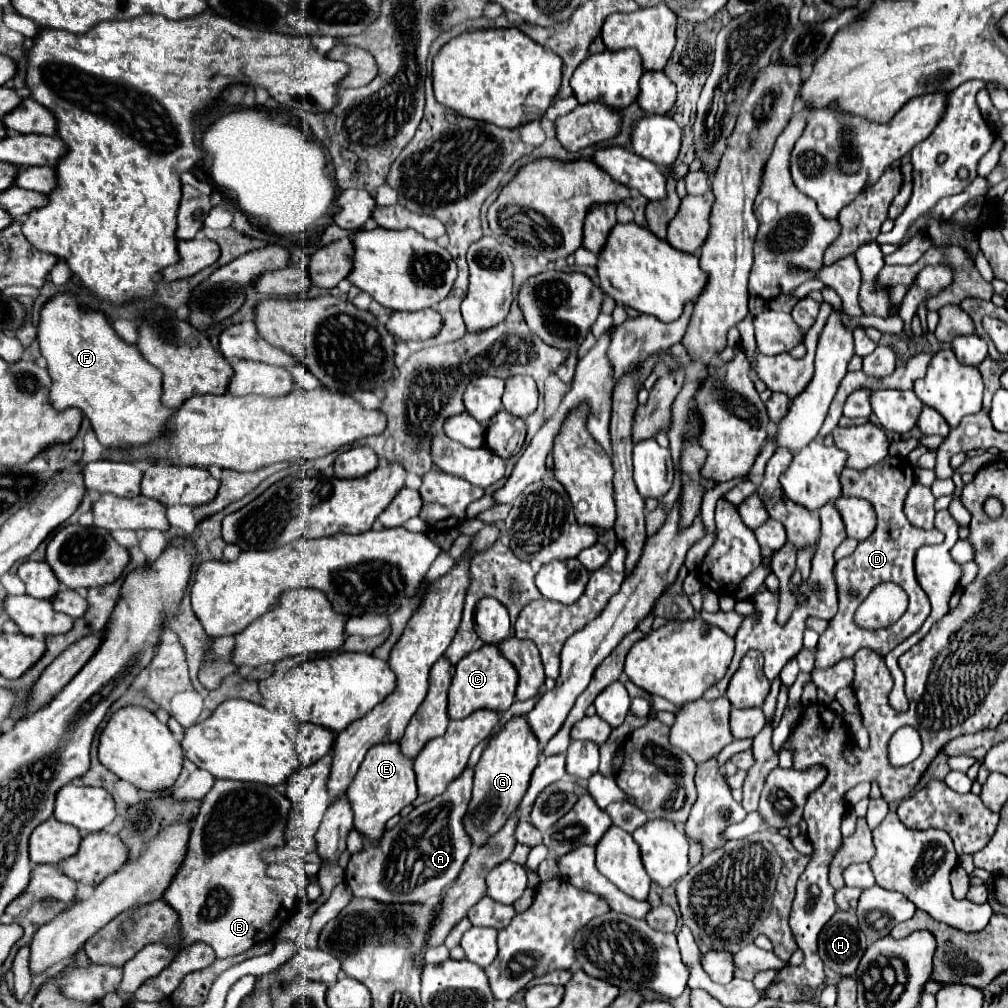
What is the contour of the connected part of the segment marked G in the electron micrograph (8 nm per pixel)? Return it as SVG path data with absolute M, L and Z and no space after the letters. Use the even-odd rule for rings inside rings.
M526 714L500 724L494 734L488 738L488 744L480 756L480 762L474 768L474 790L468 814L464 818L464 826L474 844L484 844L486 838L496 834L510 814L518 808L524 790L528 790L528 778L538 764L542 748L538 738L534 736Z

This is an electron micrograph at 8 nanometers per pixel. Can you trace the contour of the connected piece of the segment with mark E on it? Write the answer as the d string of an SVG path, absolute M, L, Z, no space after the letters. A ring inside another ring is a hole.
M380 742L372 746L352 784L348 786L348 798L354 810L354 828L368 838L380 838L384 824L416 798L414 760L400 750L398 742Z

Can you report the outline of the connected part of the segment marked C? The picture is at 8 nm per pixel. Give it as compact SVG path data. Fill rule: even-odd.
M484 644L480 650L470 652L454 666L454 678L448 692L448 718L462 720L480 708L506 712L514 702L516 684L518 672L514 670L514 666L500 654L498 646Z

